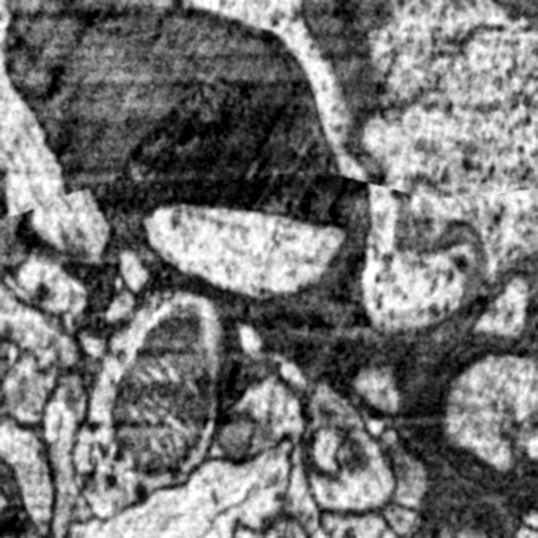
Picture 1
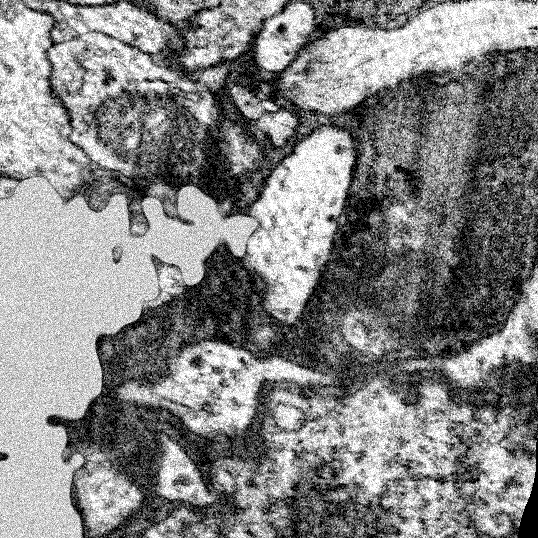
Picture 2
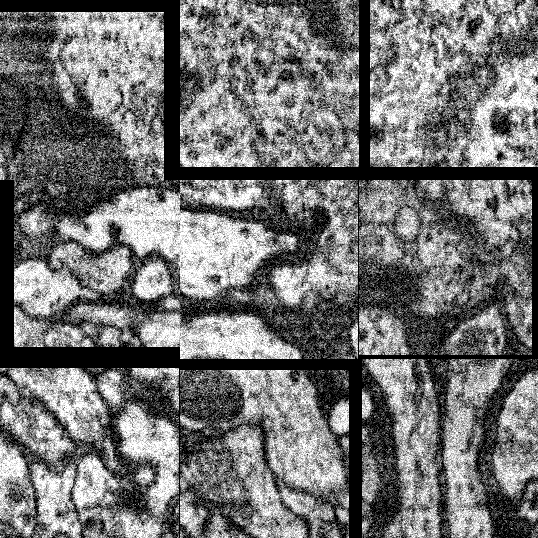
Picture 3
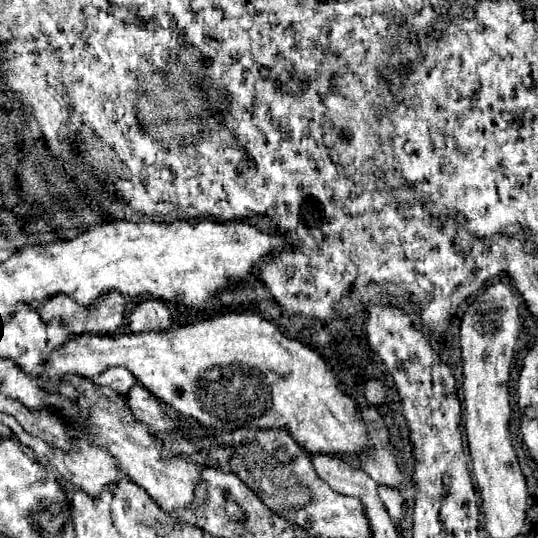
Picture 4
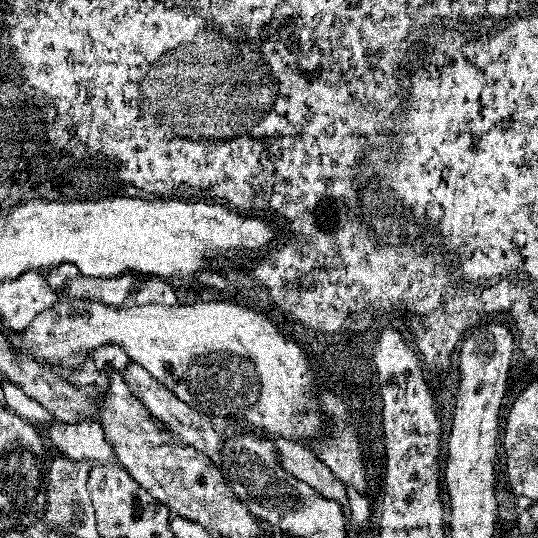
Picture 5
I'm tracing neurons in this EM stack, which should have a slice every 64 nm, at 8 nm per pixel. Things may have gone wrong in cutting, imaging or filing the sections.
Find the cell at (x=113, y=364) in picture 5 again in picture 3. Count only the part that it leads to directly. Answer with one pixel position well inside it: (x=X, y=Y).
(x=113, y=339)

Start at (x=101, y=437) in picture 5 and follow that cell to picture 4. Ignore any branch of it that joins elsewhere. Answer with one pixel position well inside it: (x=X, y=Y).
(x=89, y=468)

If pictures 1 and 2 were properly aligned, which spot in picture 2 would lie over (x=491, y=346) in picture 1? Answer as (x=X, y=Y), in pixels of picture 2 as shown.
(x=159, y=463)

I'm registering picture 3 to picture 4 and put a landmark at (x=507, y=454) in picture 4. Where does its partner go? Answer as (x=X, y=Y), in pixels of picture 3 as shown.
(x=479, y=487)

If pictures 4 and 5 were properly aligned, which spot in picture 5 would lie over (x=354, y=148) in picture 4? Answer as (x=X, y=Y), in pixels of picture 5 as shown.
(x=380, y=156)

